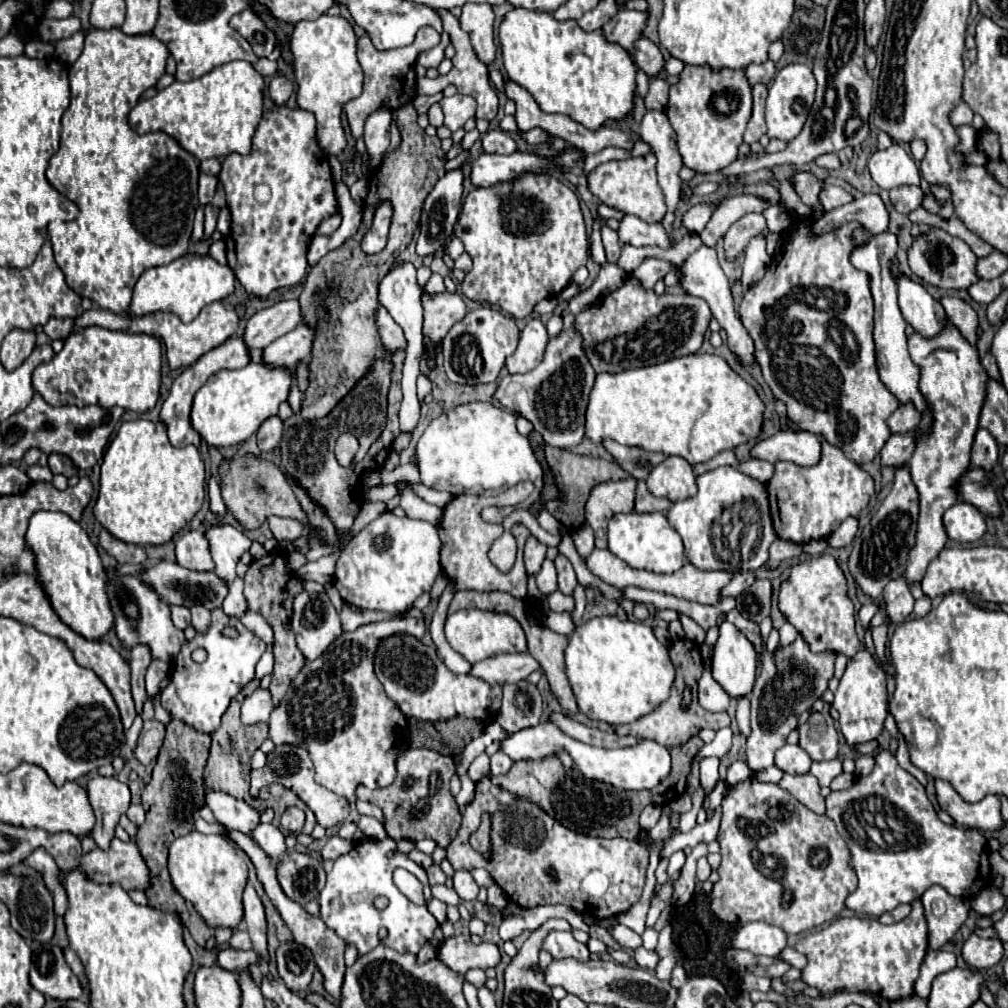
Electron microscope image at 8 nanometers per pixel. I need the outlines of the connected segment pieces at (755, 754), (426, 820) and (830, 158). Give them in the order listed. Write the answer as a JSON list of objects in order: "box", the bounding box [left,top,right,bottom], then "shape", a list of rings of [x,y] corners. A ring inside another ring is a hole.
[{"box":[727,609,835,773],"shape":[[[737,609],[727,613],[727,621],[731,621],[753,643],[753,647],[759,653],[763,653],[763,671],[751,691],[751,735],[747,737],[747,765],[753,773],[757,773],[773,765],[775,751],[785,745],[787,735],[797,727],[799,713],[807,711],[827,691],[827,683],[833,677],[835,653],[831,651],[811,653],[809,645],[799,635],[791,645],[779,647],[775,655],[771,655],[761,643],[757,623],[743,619]],[[791,675],[801,675],[801,689],[797,685],[799,677],[791,677]]]},{"box":[357,749,461,847],"shape":[[[407,749],[397,759],[397,779],[385,789],[357,787],[357,799],[379,805],[385,813],[385,829],[395,839],[421,841],[431,837],[437,845],[447,847],[461,825],[461,815],[453,795],[449,793],[449,779],[455,775],[455,759],[431,749]]]},{"box":[815,153,841,171],"shape":[[[829,153],[829,155],[821,155],[821,159],[815,159],[815,163],[823,169],[829,169],[829,171],[835,171],[841,167],[841,161],[835,153]]]}]

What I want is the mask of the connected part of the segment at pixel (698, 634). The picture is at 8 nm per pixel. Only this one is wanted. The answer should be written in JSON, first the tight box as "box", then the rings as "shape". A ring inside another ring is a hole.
{"box":[679,613,705,643],"shape":[[[679,613],[679,621],[681,621],[683,629],[685,629],[685,635],[687,635],[691,641],[697,641],[697,643],[703,643],[703,641],[705,641],[705,631],[703,631],[691,617],[687,617],[685,613]]]}

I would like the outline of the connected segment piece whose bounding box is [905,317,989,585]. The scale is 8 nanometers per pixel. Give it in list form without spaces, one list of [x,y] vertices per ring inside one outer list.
[[[949,317],[945,319],[945,327],[941,329],[941,333],[933,337],[913,333],[909,337],[909,353],[913,363],[921,367],[919,389],[929,399],[933,409],[933,427],[925,437],[921,437],[909,461],[909,471],[921,497],[921,511],[917,523],[917,541],[907,557],[905,579],[911,585],[919,585],[929,563],[943,551],[947,543],[947,533],[943,529],[941,517],[945,509],[959,501],[955,483],[969,465],[969,451],[979,427],[981,403],[985,403],[985,387],[989,377],[981,367],[977,349],[961,335],[961,331],[951,323]]]

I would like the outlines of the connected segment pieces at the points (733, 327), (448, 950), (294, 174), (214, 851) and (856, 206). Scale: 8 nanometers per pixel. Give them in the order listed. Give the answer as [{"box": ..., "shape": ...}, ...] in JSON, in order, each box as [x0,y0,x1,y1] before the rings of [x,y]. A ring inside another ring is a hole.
[{"box":[675,245,753,363],"shape":[[[701,245],[695,253],[691,253],[685,263],[681,267],[675,267],[679,271],[679,285],[689,293],[689,295],[695,295],[695,297],[703,297],[709,307],[711,307],[711,313],[713,317],[719,321],[719,325],[727,331],[727,339],[729,339],[729,349],[735,353],[735,357],[741,361],[741,363],[751,363],[753,361],[753,343],[751,343],[751,337],[749,333],[745,331],[741,319],[735,315],[735,309],[733,309],[733,299],[731,299],[731,289],[729,289],[729,283],[727,283],[727,277],[723,273],[723,269],[719,267],[719,261],[717,261],[717,251],[707,247],[707,245]]]},{"box":[437,935,501,973],"shape":[[[459,935],[459,937],[445,939],[437,947],[437,959],[457,973],[467,973],[473,967],[479,967],[479,969],[495,967],[501,955],[497,945],[493,943],[473,945],[469,935]]]},{"box":[219,107,339,297],"shape":[[[273,107],[271,111],[265,111],[255,135],[253,135],[253,149],[249,155],[231,153],[221,163],[219,181],[223,183],[227,205],[231,209],[231,237],[235,241],[237,249],[237,265],[235,275],[239,283],[245,287],[247,293],[257,297],[267,297],[277,287],[297,285],[305,271],[307,271],[307,249],[315,235],[317,225],[339,211],[335,193],[333,193],[333,179],[331,179],[331,167],[329,159],[321,151],[317,139],[315,139],[315,115],[303,109],[287,109]],[[257,185],[267,185],[271,189],[271,197],[267,203],[259,203],[253,197],[253,191]]]},{"box":[169,831,247,929],"shape":[[[197,831],[177,837],[169,847],[169,873],[175,889],[195,905],[209,925],[231,929],[239,925],[243,919],[241,895],[247,883],[247,865],[229,839]]]},{"box":[811,193,889,235],"shape":[[[871,193],[871,195],[863,195],[861,199],[851,201],[847,205],[841,205],[837,209],[825,211],[819,219],[815,219],[811,223],[811,231],[813,231],[813,235],[825,235],[849,221],[857,221],[863,227],[867,227],[869,231],[881,233],[881,231],[887,231],[889,213],[887,213],[881,197]]]}]

